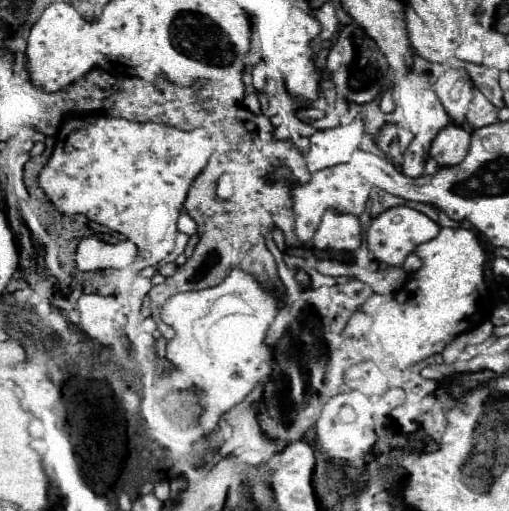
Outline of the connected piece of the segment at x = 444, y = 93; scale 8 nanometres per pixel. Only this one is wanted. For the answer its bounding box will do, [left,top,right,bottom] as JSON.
[434,71,472,127]

